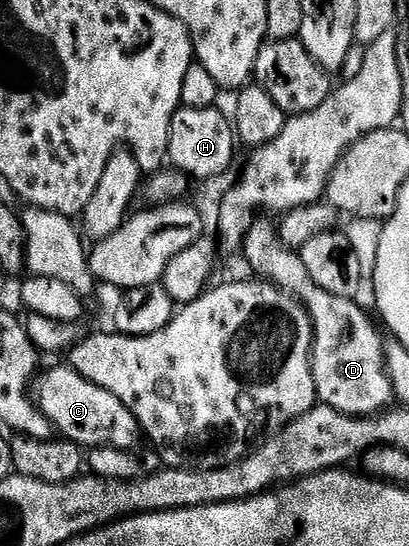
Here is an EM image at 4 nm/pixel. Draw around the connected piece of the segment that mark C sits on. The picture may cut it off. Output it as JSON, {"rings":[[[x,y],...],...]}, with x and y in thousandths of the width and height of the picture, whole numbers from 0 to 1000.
{"rings":[[[152,670],[122,681],[103,679],[86,703],[86,731],[100,756],[127,773],[132,786],[176,813],[196,813],[200,822],[225,824],[249,817],[279,821],[333,821],[350,793],[340,773],[281,729],[281,722],[262,722],[242,707],[213,700],[181,674]]]}

